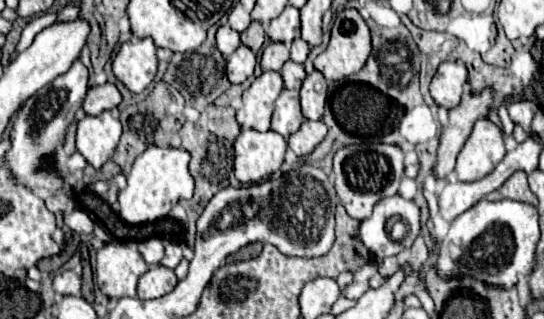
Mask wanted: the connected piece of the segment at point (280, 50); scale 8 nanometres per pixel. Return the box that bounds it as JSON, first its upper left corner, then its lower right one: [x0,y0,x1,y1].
[260,42,290,72]

